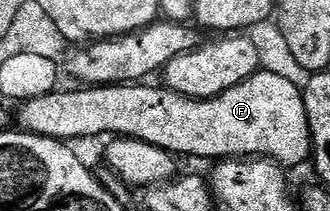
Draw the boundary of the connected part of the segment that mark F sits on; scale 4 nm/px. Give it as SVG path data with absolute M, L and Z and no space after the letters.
M261 69L234 89L226 89L213 99L188 99L169 91L163 85L88 85L84 91L63 91L57 89L46 96L25 102L19 109L23 130L34 135L45 135L47 139L73 141L88 139L91 135L108 135L146 141L155 147L166 149L173 156L193 155L196 159L227 161L245 157L271 159L285 169L309 162L313 154L312 134L306 117L304 92L292 79L279 75L276 71Z

